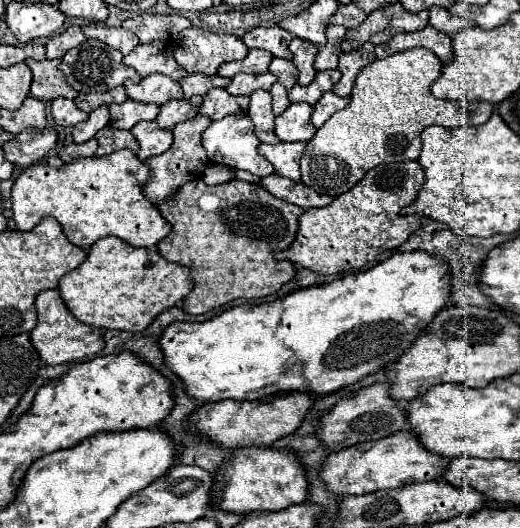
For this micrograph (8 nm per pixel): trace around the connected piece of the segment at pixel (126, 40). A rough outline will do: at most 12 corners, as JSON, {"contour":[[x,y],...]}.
{"contour":[[83,27],[87,37],[99,39],[123,55],[139,45],[137,35],[123,27]]}

